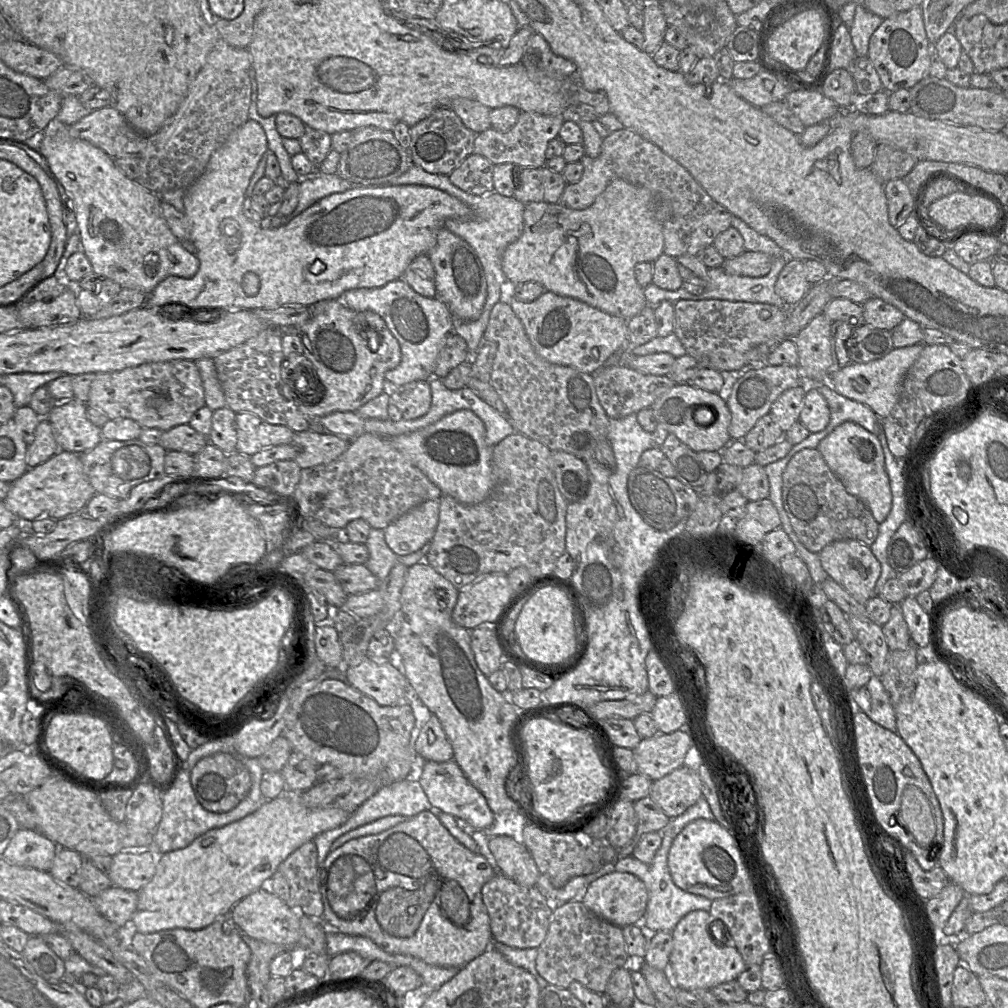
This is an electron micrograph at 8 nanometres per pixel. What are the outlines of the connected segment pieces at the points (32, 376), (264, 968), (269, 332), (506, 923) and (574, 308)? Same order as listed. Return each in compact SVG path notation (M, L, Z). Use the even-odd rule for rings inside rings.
M60 372L8 374L3 376L2 385L11 391L17 409L28 406L31 395L38 387L47 386L62 375Z
M241 932L241 937L251 952L251 958L247 966L247 976L253 976L266 986L271 978L270 963L283 952L291 952L296 946L285 946L253 939Z
M267 327L257 336L216 356L213 360L227 407L236 413L253 413L269 424L286 426L294 433L304 432L309 430L310 419L280 392L281 364L284 359L282 331L275 327Z
M496 872L493 878L483 885L481 895L489 914L494 942L527 949L538 948L544 941L554 908L536 886L521 886L502 873Z
M545 291L532 302L521 302L510 297L510 295L507 295L507 302L521 320L536 353L552 364L569 366L580 372L593 374L602 368L605 362L627 343L626 320L594 308L580 300Z

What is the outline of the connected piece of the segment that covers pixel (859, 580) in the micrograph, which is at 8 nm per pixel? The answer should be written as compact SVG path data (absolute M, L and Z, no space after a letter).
M842 539L829 543L818 553L828 576L842 586L856 601L866 604L875 595L875 585L881 573L881 565L870 546L854 539Z

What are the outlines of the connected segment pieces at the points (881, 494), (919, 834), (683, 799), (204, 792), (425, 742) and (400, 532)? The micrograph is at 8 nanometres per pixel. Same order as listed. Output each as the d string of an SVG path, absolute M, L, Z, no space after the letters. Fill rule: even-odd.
M844 422L822 439L817 450L846 491L861 500L880 524L892 506L892 493L885 470L884 453L877 436L854 422Z
M907 786L902 794L899 824L908 829L920 847L927 847L936 834L932 807L916 786Z
M680 766L652 782L648 795L669 818L675 818L702 796L701 780L688 766Z
M228 753L203 757L190 770L191 785L199 803L208 811L224 813L235 808L250 791L252 779L248 768Z
M432 714L429 721L421 729L414 742L416 753L425 761L447 762L452 760L454 752L439 719Z
M440 500L421 503L386 527L384 539L397 556L406 556L430 542L439 521Z

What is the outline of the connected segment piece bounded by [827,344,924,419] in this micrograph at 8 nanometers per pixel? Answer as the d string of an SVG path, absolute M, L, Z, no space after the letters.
M924 344L893 348L887 355L867 363L850 363L843 368L834 368L828 379L831 388L838 394L869 407L880 419L887 417L895 407L900 386L909 368L917 360Z

